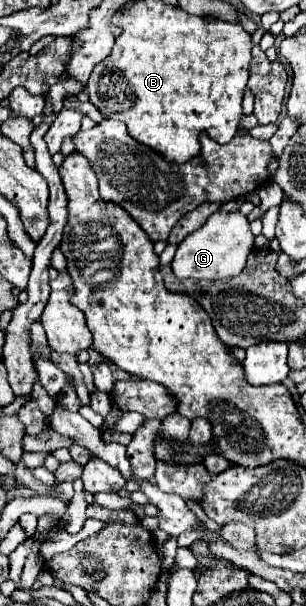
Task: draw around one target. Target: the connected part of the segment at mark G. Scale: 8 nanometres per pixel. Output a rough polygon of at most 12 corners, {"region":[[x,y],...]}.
{"region":[[214,212],[172,260],[184,280],[232,278],[254,248],[242,212]]}

